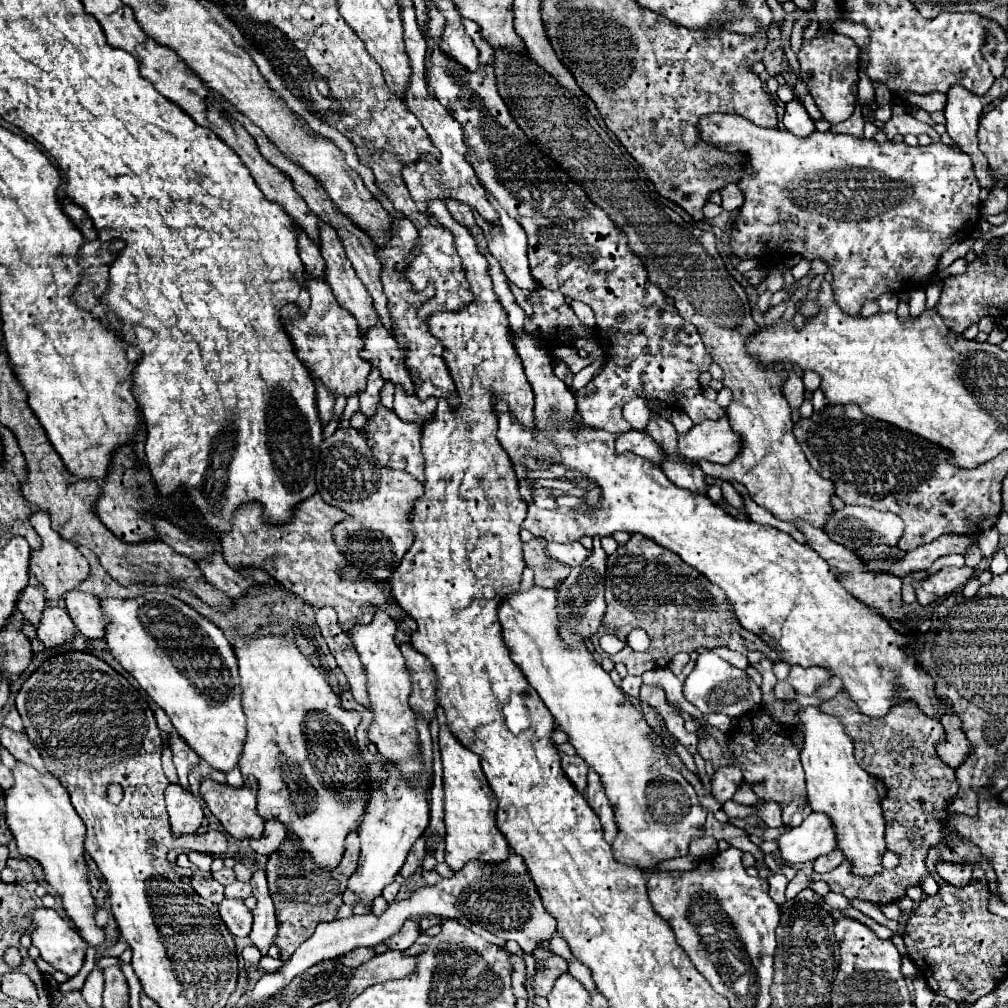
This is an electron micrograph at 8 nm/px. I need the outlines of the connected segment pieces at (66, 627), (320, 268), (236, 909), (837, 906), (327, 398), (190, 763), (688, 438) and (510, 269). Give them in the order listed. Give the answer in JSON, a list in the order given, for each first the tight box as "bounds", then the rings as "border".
[{"bounds":[38,606,76,648],"border":[[[46,606],[42,614],[42,622],[38,626],[38,640],[46,648],[58,648],[58,646],[70,644],[74,640],[74,632],[76,632],[76,626],[72,624],[64,608]]]},{"bounds":[298,228,324,278],"border":[[[298,228],[298,250],[300,250],[300,258],[306,266],[306,274],[324,278],[324,258],[320,256],[318,246],[300,228]]]},{"bounds":[218,898,252,936],"border":[[[224,898],[218,908],[220,908],[220,916],[222,916],[224,924],[228,926],[228,930],[234,936],[248,936],[250,934],[252,914],[244,906],[242,900],[228,900],[228,898]]]},{"bounds":[824,892,850,910],"border":[[[828,892],[828,894],[824,896],[824,902],[828,904],[830,910],[844,910],[844,908],[850,906],[850,904],[848,904],[848,898],[844,898],[842,894],[834,894],[834,892]]]},{"bounds":[316,380,334,424],"border":[[[316,380],[316,398],[318,398],[318,412],[320,412],[320,420],[322,424],[326,424],[332,418],[332,406],[334,406],[334,396],[328,392],[328,388],[324,384],[320,384],[320,380]]]},{"bounds":[172,736,200,788],"border":[[[174,736],[174,742],[172,742],[172,754],[174,754],[174,764],[176,764],[176,770],[178,770],[178,784],[182,788],[190,788],[188,784],[188,774],[190,770],[200,762],[198,754],[178,736]]]},{"bounds":[678,416,740,464],"border":[[[722,416],[720,420],[696,424],[688,434],[678,438],[678,446],[680,454],[690,462],[704,458],[718,464],[730,464],[730,460],[740,454],[740,436],[732,432],[728,416]]]},{"bounds":[474,194,536,290],"border":[[[488,194],[488,200],[500,214],[500,228],[488,224],[478,214],[474,214],[474,216],[476,216],[476,224],[480,224],[486,240],[488,240],[490,254],[500,262],[502,272],[514,286],[524,288],[524,290],[534,290],[536,280],[530,274],[530,266],[528,266],[528,258],[526,258],[528,244],[526,244],[524,228],[516,220],[512,220],[490,194]]]}]

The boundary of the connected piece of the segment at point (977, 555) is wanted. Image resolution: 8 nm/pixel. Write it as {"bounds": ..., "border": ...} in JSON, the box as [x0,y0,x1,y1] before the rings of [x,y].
{"bounds":[965,541,984,567],"border":[[[978,541],[970,546],[968,552],[965,554],[965,565],[969,567],[975,567],[980,561],[984,559],[982,556],[981,550],[978,546]]]}

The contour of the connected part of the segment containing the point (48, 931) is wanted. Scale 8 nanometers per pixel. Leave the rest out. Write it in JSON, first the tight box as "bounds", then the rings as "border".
{"bounds":[32,908,88,978],"border":[[[36,908],[32,912],[32,922],[38,924],[32,932],[32,944],[40,950],[40,958],[68,978],[74,978],[84,964],[88,944],[56,910]]]}

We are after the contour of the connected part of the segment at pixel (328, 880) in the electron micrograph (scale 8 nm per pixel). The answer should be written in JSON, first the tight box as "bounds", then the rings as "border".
{"bounds":[266,834,360,960],"border":[[[356,834],[348,836],[346,852],[340,862],[340,868],[334,872],[312,872],[308,874],[298,858],[296,852],[296,840],[286,838],[280,846],[278,852],[268,856],[266,862],[266,878],[268,878],[268,888],[272,892],[272,900],[276,906],[276,918],[278,918],[278,934],[274,944],[282,950],[282,960],[288,960],[292,952],[316,930],[320,922],[332,922],[336,918],[338,908],[342,906],[342,894],[346,890],[348,878],[354,874],[356,864],[358,864],[358,854],[360,854],[360,840]]]}

